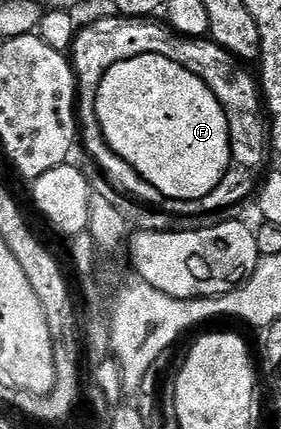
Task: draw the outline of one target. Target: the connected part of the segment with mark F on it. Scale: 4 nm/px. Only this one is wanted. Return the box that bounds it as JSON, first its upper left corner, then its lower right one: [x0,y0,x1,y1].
[95,54,230,202]

